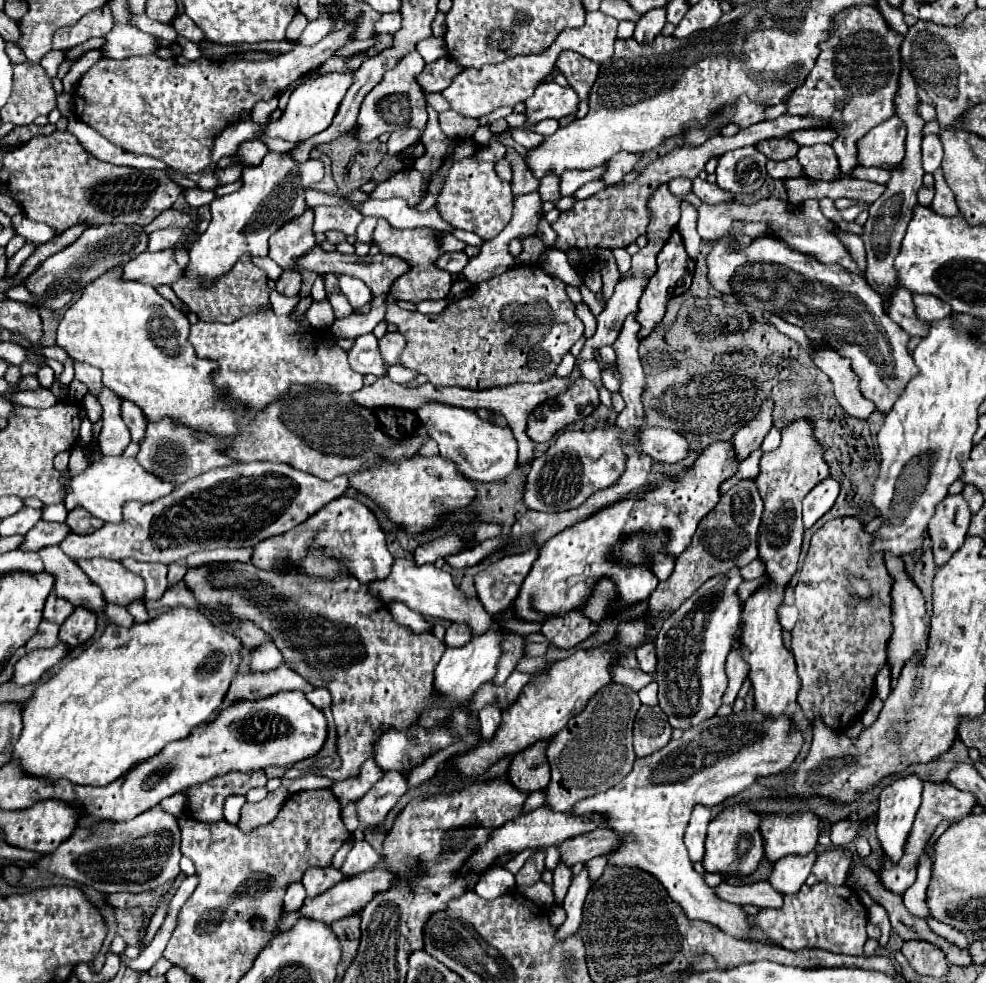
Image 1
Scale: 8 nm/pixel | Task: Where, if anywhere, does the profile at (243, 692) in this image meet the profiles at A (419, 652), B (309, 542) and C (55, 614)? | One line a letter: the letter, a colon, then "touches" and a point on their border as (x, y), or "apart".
A: touches (299, 674)
B: apart
C: apart

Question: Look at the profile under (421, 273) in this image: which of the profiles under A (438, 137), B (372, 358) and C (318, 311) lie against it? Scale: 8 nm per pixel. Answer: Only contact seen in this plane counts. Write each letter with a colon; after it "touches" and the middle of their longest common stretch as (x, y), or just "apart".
A: apart
B: apart
C: apart

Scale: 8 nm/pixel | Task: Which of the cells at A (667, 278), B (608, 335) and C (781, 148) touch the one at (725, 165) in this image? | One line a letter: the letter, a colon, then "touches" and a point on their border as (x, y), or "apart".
A: apart
B: apart
C: touches (762, 153)

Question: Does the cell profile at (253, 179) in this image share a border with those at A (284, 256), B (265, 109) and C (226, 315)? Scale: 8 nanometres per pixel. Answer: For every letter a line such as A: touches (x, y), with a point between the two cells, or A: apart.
A: touches (281, 228)
B: apart
C: touches (222, 275)

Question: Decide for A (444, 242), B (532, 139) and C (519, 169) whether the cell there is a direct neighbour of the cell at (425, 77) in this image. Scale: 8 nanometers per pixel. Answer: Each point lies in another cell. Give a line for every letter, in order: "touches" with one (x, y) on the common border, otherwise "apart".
A: apart
B: apart
C: apart

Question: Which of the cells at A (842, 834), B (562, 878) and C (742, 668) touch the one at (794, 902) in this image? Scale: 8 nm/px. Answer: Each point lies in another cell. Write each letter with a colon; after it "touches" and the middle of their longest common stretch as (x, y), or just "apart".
A: apart
B: apart
C: apart

